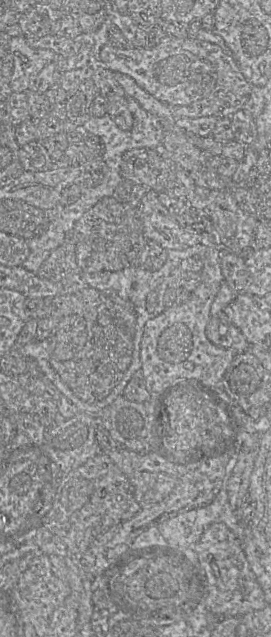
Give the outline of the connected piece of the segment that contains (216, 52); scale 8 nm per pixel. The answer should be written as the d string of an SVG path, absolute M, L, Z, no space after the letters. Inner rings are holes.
M185 39L181 42L181 46L184 50L193 53L198 58L208 61L216 70L217 80L214 89L207 97L190 105L176 108L173 111L174 119L200 117L231 118L234 113L242 110L250 97L253 86L245 79L236 61L218 45L211 42L200 39Z

